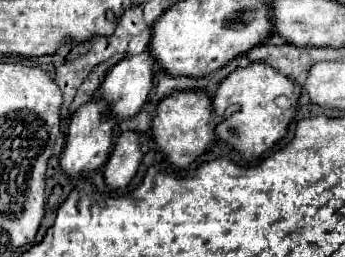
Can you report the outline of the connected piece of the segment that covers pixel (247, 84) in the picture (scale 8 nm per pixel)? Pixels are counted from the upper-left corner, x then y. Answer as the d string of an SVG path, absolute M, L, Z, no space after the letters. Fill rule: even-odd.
M252 63L250 67L244 67L244 69L238 69L238 71L230 73L220 83L218 91L212 97L214 111L222 119L216 125L216 139L222 141L222 143L232 145L248 161L262 155L264 151L268 151L276 141L280 141L286 135L288 125L294 117L292 111L280 111L280 107L276 107L274 101L282 95L296 101L298 87L290 77L282 75L280 71L276 71L274 67L270 67L266 63ZM230 105L240 105L242 111L228 117L226 109Z

